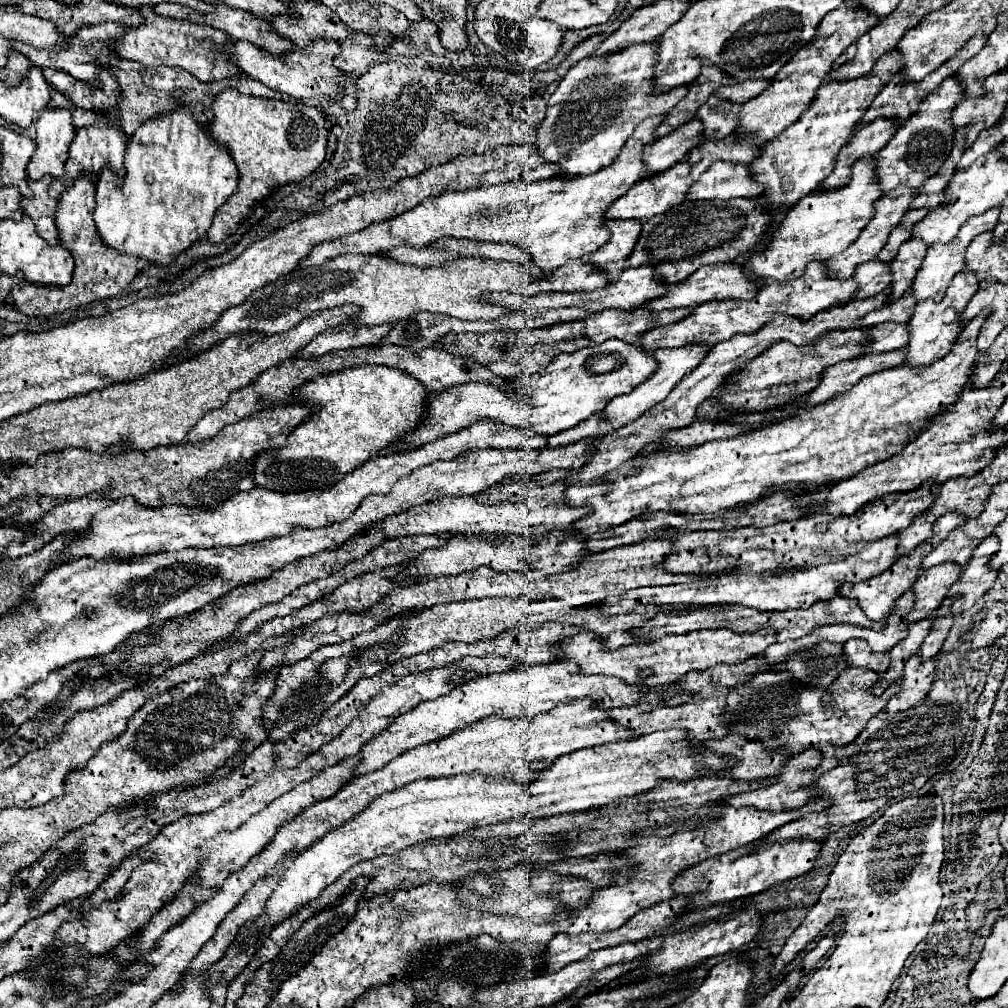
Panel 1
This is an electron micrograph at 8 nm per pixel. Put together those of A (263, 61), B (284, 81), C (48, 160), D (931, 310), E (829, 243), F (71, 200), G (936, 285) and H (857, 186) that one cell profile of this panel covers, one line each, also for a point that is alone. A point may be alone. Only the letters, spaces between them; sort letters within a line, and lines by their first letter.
A B
C
D
E H
F
G

